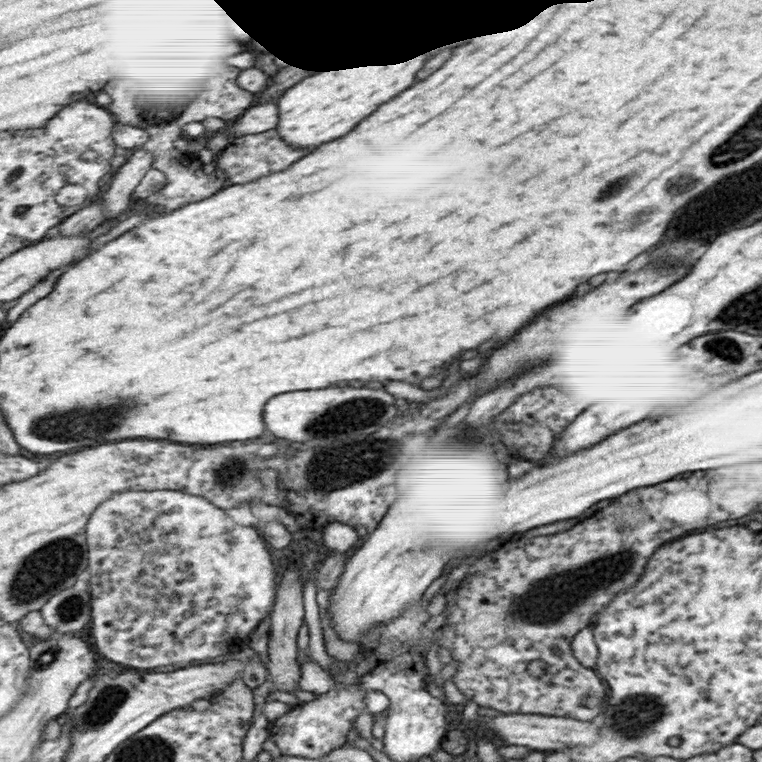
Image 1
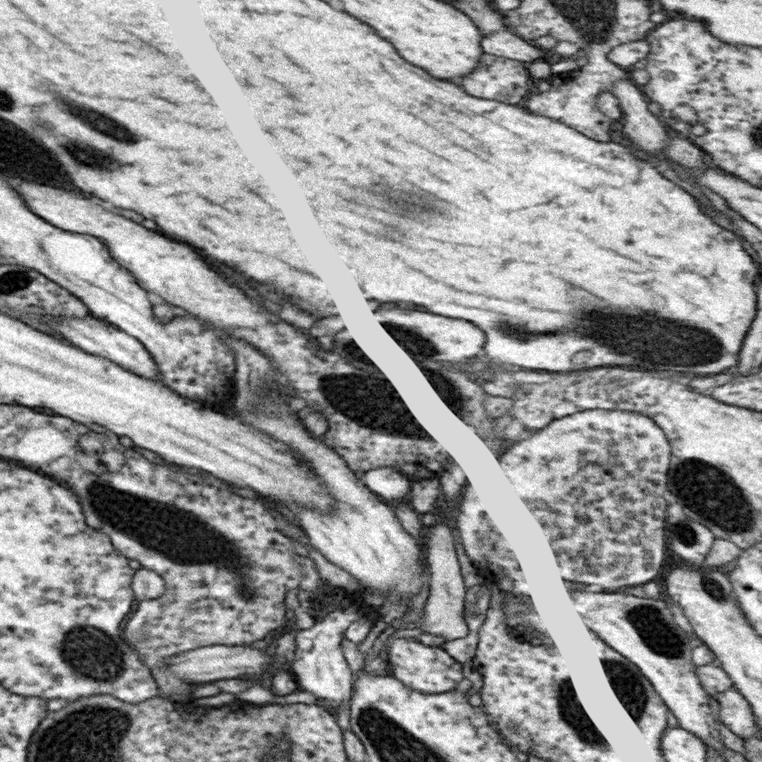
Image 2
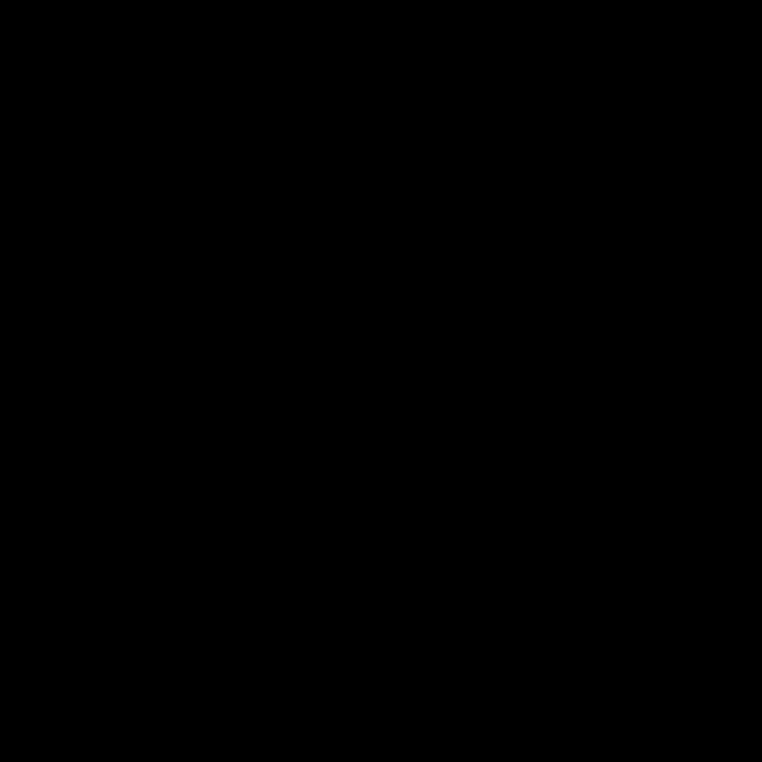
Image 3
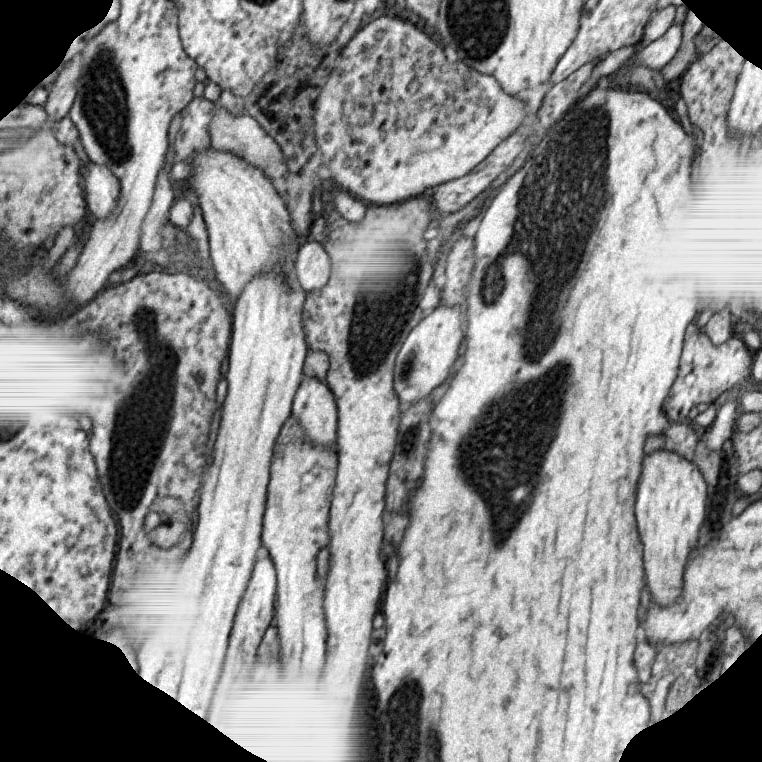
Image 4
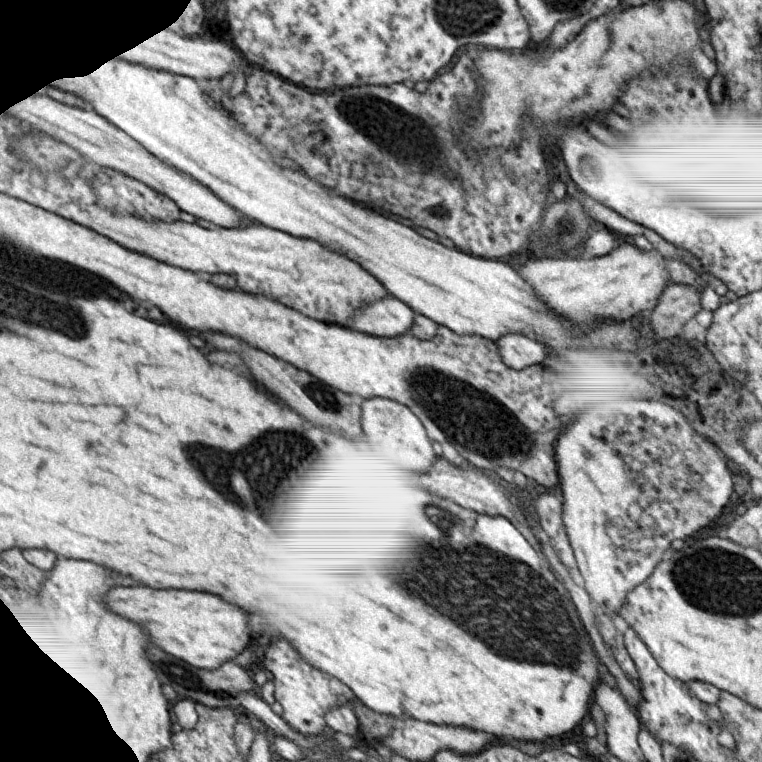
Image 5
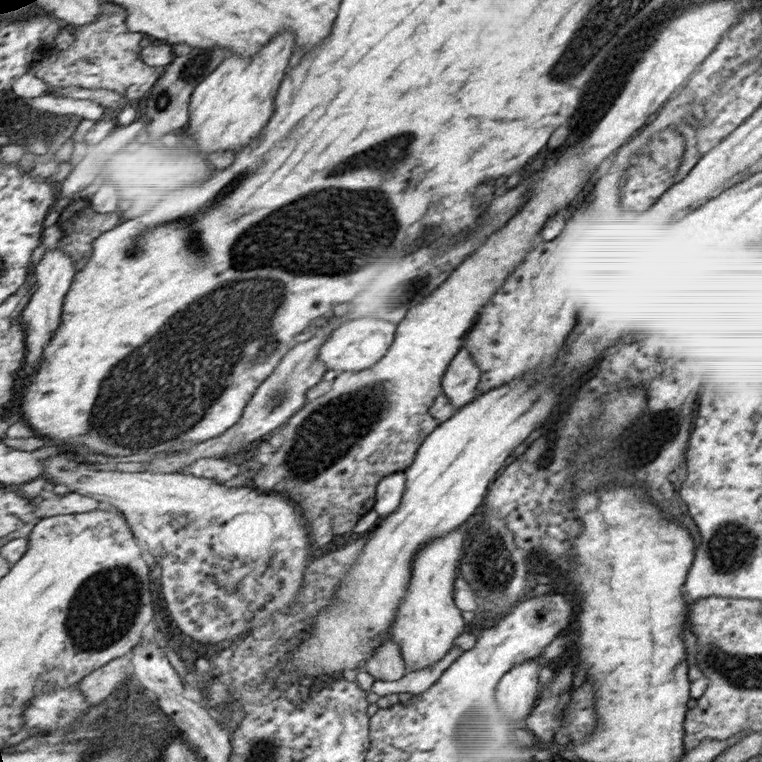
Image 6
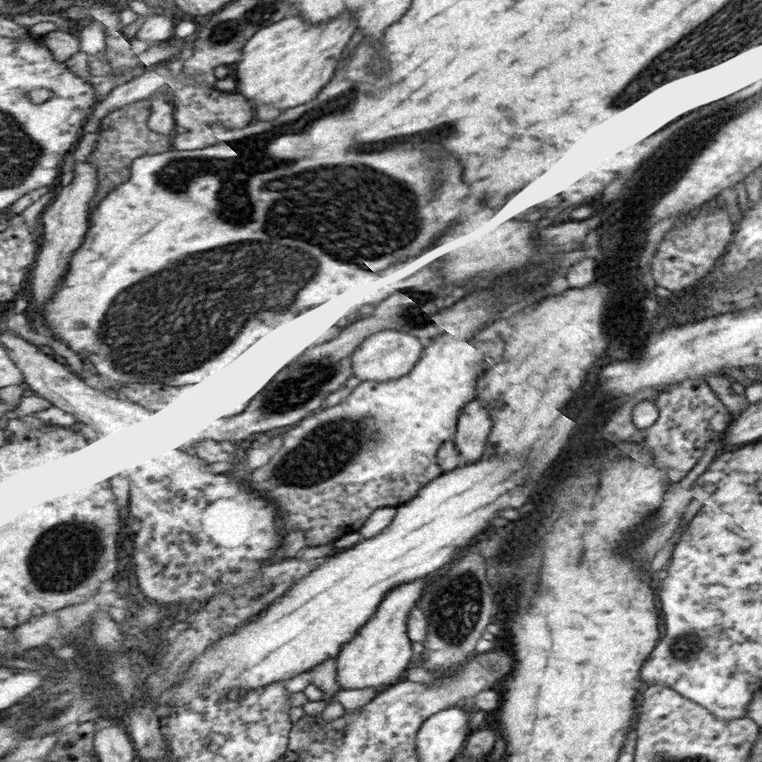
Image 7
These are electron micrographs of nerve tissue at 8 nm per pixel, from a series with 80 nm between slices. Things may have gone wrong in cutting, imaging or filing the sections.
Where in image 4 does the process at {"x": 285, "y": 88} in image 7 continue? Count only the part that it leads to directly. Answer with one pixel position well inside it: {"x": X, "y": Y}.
{"x": 668, "y": 507}

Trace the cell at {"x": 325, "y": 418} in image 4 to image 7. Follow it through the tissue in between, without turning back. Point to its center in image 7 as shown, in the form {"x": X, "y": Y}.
{"x": 474, "y": 429}

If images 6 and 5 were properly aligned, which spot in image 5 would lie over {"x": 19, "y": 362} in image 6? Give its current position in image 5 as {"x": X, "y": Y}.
{"x": 522, "y": 746}

